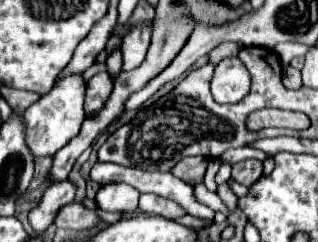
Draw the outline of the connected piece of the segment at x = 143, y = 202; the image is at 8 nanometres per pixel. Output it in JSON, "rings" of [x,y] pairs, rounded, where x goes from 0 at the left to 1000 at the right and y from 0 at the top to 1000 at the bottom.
{"rings":[[[478,798],[440,806],[440,864],[459,880],[491,880],[503,897],[528,897],[528,905],[560,905],[560,897],[585,888],[579,864],[566,864],[566,847],[553,847],[553,831],[528,831],[528,822],[478,806]]]}

